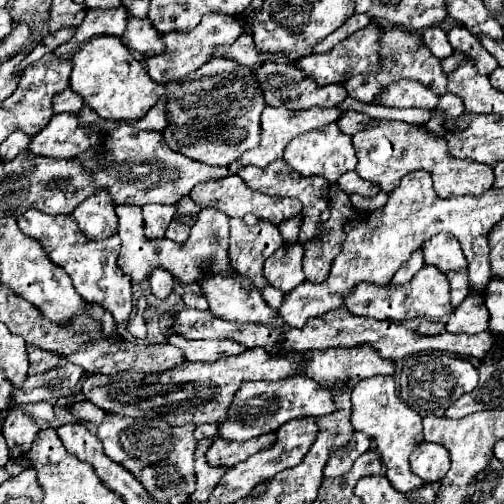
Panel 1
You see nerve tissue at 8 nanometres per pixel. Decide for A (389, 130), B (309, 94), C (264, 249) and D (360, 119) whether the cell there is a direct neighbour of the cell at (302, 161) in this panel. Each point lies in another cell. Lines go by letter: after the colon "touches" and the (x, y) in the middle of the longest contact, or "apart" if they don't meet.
A: touches (355, 152)
B: apart
C: apart
D: touches (342, 131)

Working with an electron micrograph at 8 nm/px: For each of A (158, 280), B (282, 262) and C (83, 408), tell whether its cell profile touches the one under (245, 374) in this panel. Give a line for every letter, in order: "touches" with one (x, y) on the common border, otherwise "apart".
A: apart
B: apart
C: touches (96, 405)

